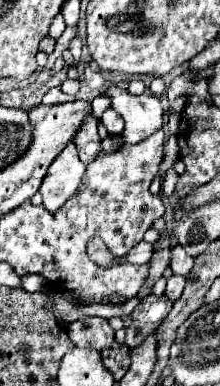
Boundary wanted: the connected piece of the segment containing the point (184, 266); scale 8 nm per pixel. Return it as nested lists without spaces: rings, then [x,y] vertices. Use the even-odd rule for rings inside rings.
[[[179,244],[173,246],[171,248],[171,270],[173,270],[173,274],[187,276],[191,272],[191,268],[193,268],[193,258],[185,252],[185,248]]]

